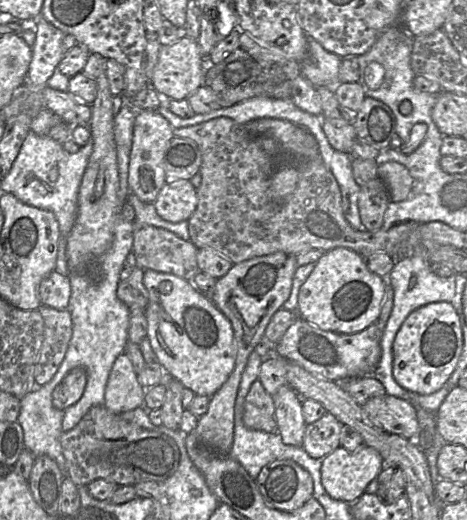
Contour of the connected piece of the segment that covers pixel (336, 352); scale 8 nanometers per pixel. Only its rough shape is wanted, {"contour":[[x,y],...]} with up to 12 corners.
{"contour":[[295,315],[273,352],[331,381],[373,375],[377,323],[352,334]]}

